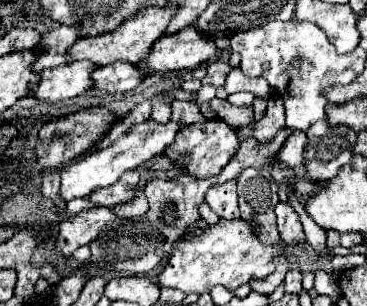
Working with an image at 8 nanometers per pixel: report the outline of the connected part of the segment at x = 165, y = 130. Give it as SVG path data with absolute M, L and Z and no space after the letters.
M149 121L135 125L125 137L115 141L111 147L97 151L97 153L91 153L87 157L71 163L67 169L63 169L59 197L63 201L71 201L75 197L85 197L87 193L91 193L97 187L109 187L109 185L117 183L125 171L131 171L139 163L145 163L145 161L153 159L155 155L161 155L165 151L165 147L173 143L177 131L179 131L179 125L171 123L171 121L167 125L157 125L157 123L149 123Z

